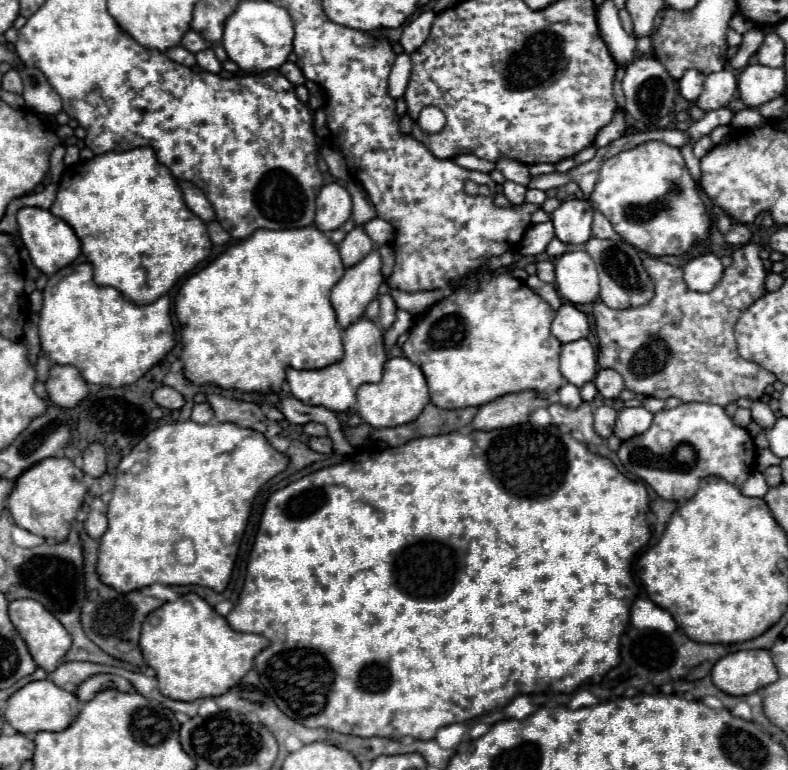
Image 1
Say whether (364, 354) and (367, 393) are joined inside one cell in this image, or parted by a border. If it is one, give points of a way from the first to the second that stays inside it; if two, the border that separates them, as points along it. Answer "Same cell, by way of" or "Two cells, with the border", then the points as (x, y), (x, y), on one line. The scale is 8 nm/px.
Two cells, with the border (355, 408), (357, 405), (356, 394), (358, 388), (362, 384), (380, 382), (381, 377), (384, 373), (384, 366), (386, 365), (386, 362), (389, 359)

